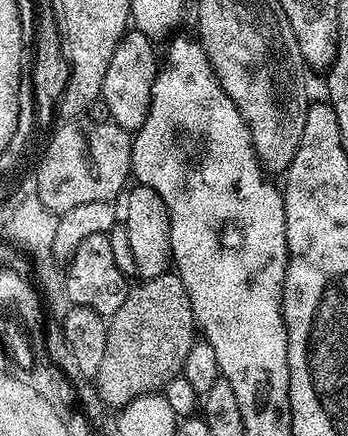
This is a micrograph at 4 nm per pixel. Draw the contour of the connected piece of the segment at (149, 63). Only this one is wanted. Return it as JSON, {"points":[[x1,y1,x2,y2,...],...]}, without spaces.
{"points":[[135,27,129,28,114,47,110,67,106,67,106,79,102,83,100,96,108,108,108,116,118,127,135,131,146,123,146,115,152,110,152,88,156,82,158,64,153,38,140,33]]}

